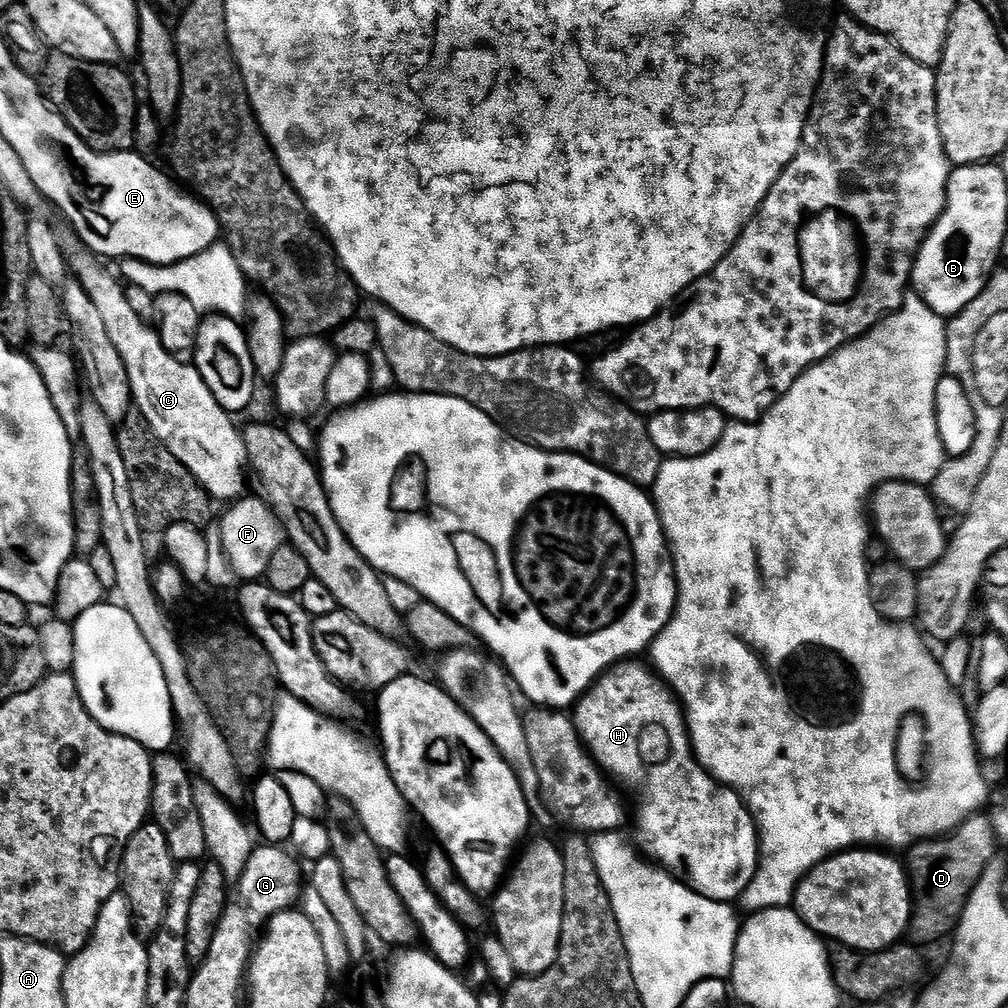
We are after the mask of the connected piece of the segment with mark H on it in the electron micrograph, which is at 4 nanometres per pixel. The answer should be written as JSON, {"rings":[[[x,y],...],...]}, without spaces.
{"rings":[[[617,662],[607,669],[603,674],[596,677],[592,686],[576,701],[574,705],[574,725],[576,735],[580,737],[580,743],[584,745],[589,756],[596,761],[597,765],[609,777],[617,776],[620,780],[625,780],[628,784],[644,784],[644,801],[640,804],[640,813],[636,816],[636,832],[640,835],[640,844],[638,848],[649,861],[655,862],[659,867],[675,874],[683,880],[688,887],[693,888],[698,894],[702,894],[711,900],[721,902],[732,902],[743,892],[745,885],[751,879],[758,862],[758,833],[756,831],[756,822],[752,818],[748,807],[740,796],[730,788],[724,787],[719,780],[714,779],[711,774],[705,770],[701,764],[696,761],[692,754],[692,745],[688,743],[688,730],[684,723],[684,713],[682,705],[676,699],[671,688],[656,675],[651,667],[643,668],[636,662]]]}

